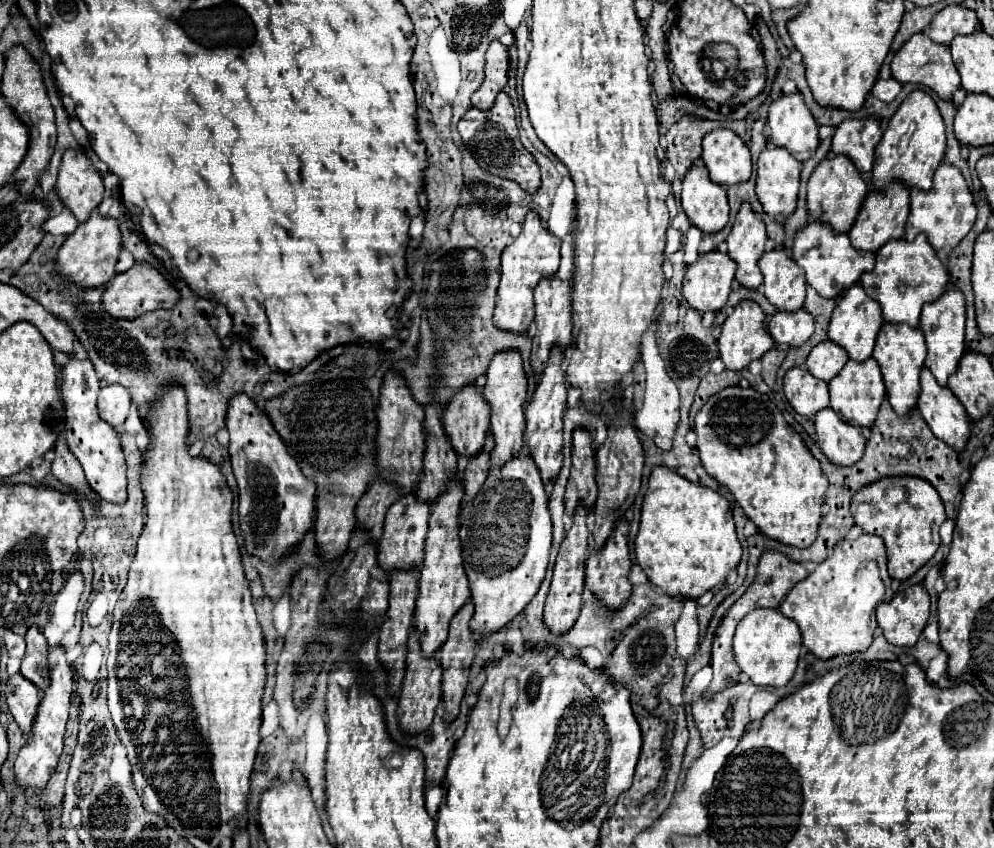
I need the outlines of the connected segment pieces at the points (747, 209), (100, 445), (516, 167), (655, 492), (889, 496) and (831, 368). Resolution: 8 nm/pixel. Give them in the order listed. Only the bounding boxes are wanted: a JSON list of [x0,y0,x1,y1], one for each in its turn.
[[726,202,766,288],[60,354,126,504],[458,92,540,192],[634,466,742,598],[850,476,946,580],[806,340,848,382]]

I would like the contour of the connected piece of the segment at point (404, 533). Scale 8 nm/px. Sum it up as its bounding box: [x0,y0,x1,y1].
[378,492,430,572]

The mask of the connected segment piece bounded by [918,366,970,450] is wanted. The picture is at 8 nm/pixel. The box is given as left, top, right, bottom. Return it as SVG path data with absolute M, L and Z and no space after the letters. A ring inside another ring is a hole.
M926 366L920 372L918 412L936 438L950 444L954 450L964 448L970 436L970 418L952 390L940 386Z

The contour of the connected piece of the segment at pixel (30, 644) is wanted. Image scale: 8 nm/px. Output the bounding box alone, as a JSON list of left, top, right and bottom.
[22,626,48,690]

